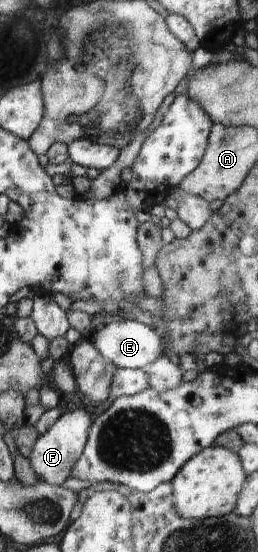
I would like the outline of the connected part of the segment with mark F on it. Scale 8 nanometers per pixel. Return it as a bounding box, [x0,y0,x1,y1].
[28,407,92,486]

